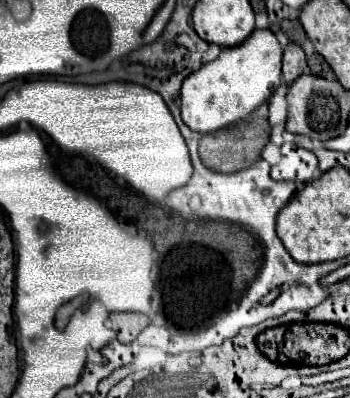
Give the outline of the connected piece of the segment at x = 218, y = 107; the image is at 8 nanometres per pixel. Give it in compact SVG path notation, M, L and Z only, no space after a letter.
M254 29L252 35L230 49L222 49L220 57L202 65L182 83L182 121L198 133L212 133L242 121L262 103L266 103L282 81L282 47L270 29Z

